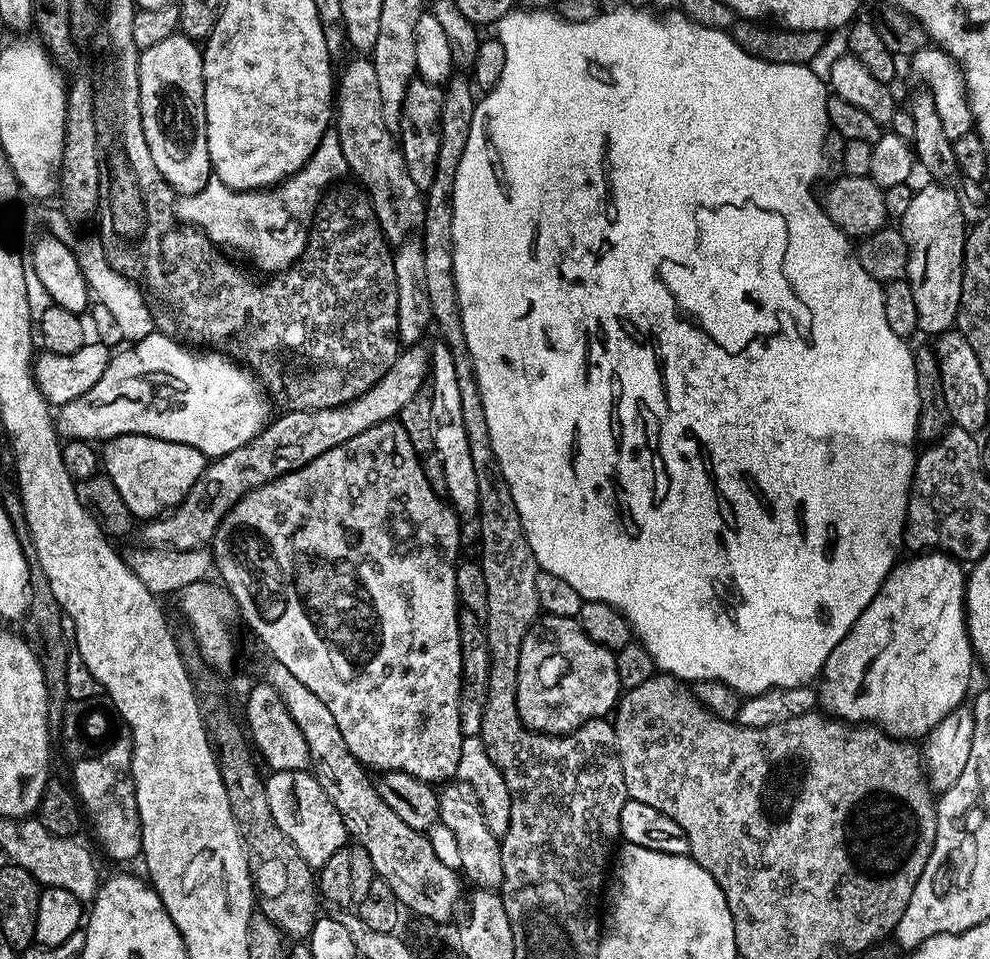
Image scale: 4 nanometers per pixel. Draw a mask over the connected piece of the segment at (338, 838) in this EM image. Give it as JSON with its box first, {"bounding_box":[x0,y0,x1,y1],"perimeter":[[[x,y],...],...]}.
{"bounding_box":[265,771,347,869],"perimeter":[[[273,771],[267,775],[265,784],[274,822],[312,869],[320,869],[331,855],[347,845],[341,814],[309,771]]]}

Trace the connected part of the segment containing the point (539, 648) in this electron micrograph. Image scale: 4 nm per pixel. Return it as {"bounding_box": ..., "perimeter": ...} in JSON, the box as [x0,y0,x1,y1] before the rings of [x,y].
{"bounding_box":[516,614,621,736],"perimeter":[[[544,614],[530,626],[526,638],[522,638],[516,679],[516,709],[525,728],[532,732],[545,732],[548,736],[564,736],[584,727],[588,720],[607,717],[615,709],[621,695],[616,653],[586,638],[579,619]]]}

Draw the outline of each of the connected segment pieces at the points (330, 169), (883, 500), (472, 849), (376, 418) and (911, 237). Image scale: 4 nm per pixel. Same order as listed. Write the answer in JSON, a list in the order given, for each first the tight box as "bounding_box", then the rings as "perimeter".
[{"bounding_box":[174,126,348,274],"perimeter":[[[330,126],[322,134],[322,142],[318,142],[312,157],[293,176],[287,176],[279,184],[254,192],[239,192],[226,186],[226,182],[213,178],[206,182],[206,186],[202,190],[189,196],[180,196],[175,201],[174,212],[179,219],[180,216],[184,219],[181,221],[191,222],[203,229],[213,244],[223,246],[225,249],[244,248],[245,254],[254,260],[258,267],[268,272],[266,274],[280,274],[299,261],[308,244],[308,237],[321,200],[333,185],[343,181],[340,179],[346,176],[347,172],[348,163],[346,162],[346,154],[342,154],[342,142],[338,138],[335,127]]]},{"bounding_box":[452,6,920,698],"perimeter":[[[625,6],[613,12],[601,11],[590,22],[566,22],[552,10],[520,11],[509,12],[494,25],[495,39],[504,47],[506,66],[502,66],[502,78],[498,78],[493,88],[487,89],[486,94],[477,99],[474,118],[470,122],[470,138],[466,138],[466,150],[462,150],[462,162],[458,162],[458,174],[454,178],[452,209],[454,282],[464,347],[468,349],[468,359],[472,362],[476,386],[480,391],[486,430],[496,455],[498,471],[512,489],[514,506],[518,506],[522,530],[530,542],[530,550],[543,571],[558,574],[562,582],[578,590],[584,601],[606,602],[622,613],[630,622],[635,639],[644,645],[650,658],[654,658],[661,673],[676,676],[685,682],[717,680],[744,698],[757,696],[771,688],[811,685],[823,673],[830,650],[842,642],[850,626],[854,626],[858,614],[870,606],[874,594],[878,594],[882,582],[898,563],[904,543],[904,519],[908,517],[908,491],[912,488],[918,455],[917,449],[912,449],[912,443],[917,443],[920,422],[913,349],[908,348],[909,341],[894,334],[894,330],[890,330],[890,322],[886,322],[881,281],[862,270],[853,241],[825,214],[818,196],[812,193],[812,183],[826,165],[826,141],[830,131],[829,85],[822,79],[821,73],[819,76],[815,72],[815,67],[760,60],[742,50],[725,29],[707,28],[680,14],[661,18],[644,8]]]},{"bounding_box":[439,782,502,889],"perimeter":[[[448,782],[439,789],[440,819],[441,825],[448,827],[452,840],[456,843],[456,856],[460,859],[458,868],[461,873],[476,888],[499,889],[502,882],[502,850],[500,840],[490,834],[490,826],[482,818],[480,803],[476,798],[476,792],[464,782]]]},{"bounding_box":[143,343,430,552],"perimeter":[[[423,343],[407,345],[394,358],[390,370],[386,370],[370,390],[350,402],[333,408],[281,411],[280,417],[269,422],[253,440],[246,442],[246,446],[238,446],[238,450],[230,450],[230,454],[215,457],[177,508],[171,509],[163,518],[147,521],[143,525],[144,536],[148,539],[145,541],[151,547],[174,548],[177,552],[203,548],[211,541],[224,515],[250,490],[314,462],[318,454],[326,454],[326,450],[350,442],[354,434],[362,434],[362,430],[370,430],[370,426],[399,417],[402,406],[406,406],[414,394],[425,391],[429,383],[430,352],[424,347]]]},{"bounding_box":[898,182,966,338],"perimeter":[[[944,182],[927,183],[913,191],[910,207],[898,218],[898,227],[908,247],[906,279],[914,294],[918,329],[921,333],[929,332],[929,337],[935,338],[955,325],[958,306],[962,302],[966,223],[957,189],[955,192]]]}]

